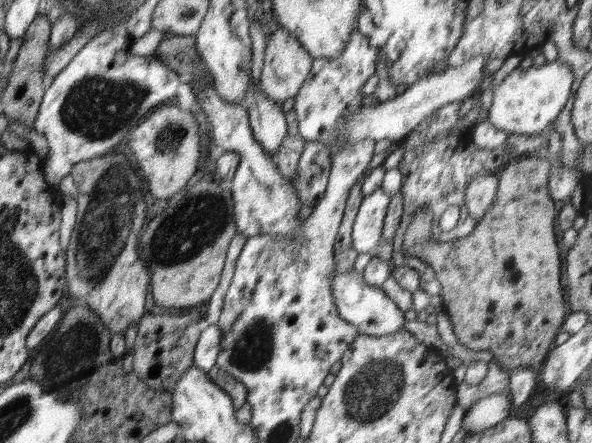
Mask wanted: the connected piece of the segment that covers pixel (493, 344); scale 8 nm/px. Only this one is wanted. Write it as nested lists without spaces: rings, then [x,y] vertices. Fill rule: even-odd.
[[[539,153],[539,158],[529,158],[528,154],[505,162],[498,169],[500,178],[495,201],[492,203],[491,208],[485,212],[485,216],[477,221],[474,230],[464,238],[457,238],[454,241],[448,242],[434,240],[433,224],[435,213],[433,210],[429,210],[424,206],[424,208],[416,209],[415,215],[412,217],[402,240],[401,249],[405,255],[412,255],[422,259],[423,262],[427,263],[435,271],[435,277],[440,281],[443,310],[447,313],[448,318],[450,318],[451,323],[454,325],[453,331],[456,335],[457,343],[475,351],[491,351],[494,360],[499,364],[499,369],[508,373],[510,373],[511,369],[518,368],[519,366],[533,367],[537,364],[542,365],[552,349],[553,340],[557,337],[562,323],[568,315],[569,309],[567,303],[564,301],[562,284],[560,284],[560,255],[558,253],[558,245],[556,244],[556,234],[554,233],[554,218],[559,214],[556,212],[556,204],[550,198],[548,190],[550,167],[551,161],[544,159],[542,153]]]

